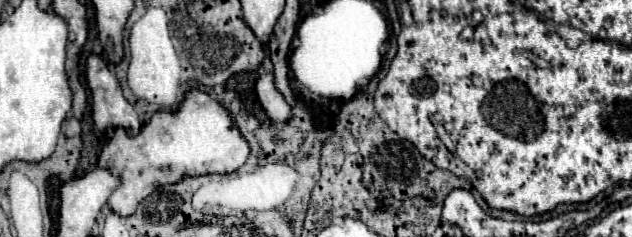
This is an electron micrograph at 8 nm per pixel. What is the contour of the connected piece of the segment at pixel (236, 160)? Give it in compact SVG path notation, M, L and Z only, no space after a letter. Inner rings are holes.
M190 87L186 91L176 111L156 111L136 137L128 137L126 131L118 127L114 137L108 141L108 145L102 149L102 155L100 155L104 167L108 167L112 173L122 175L122 185L108 197L108 205L112 207L112 211L122 217L136 213L136 207L140 205L140 201L144 201L160 185L178 183L182 177L200 177L210 173L228 175L228 173L234 173L238 167L242 167L248 157L250 157L250 145L246 143L240 129L236 127L230 111L224 105L220 105L214 97L210 97L208 93L196 87Z

